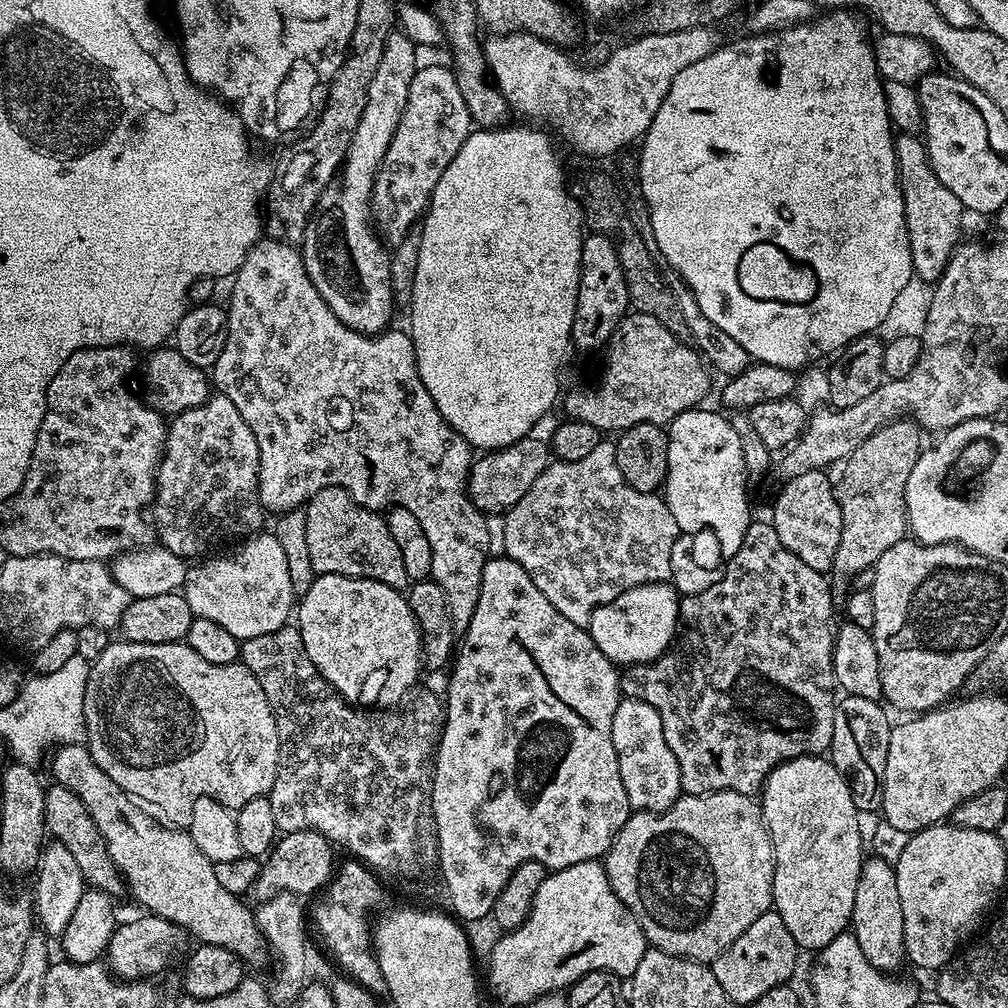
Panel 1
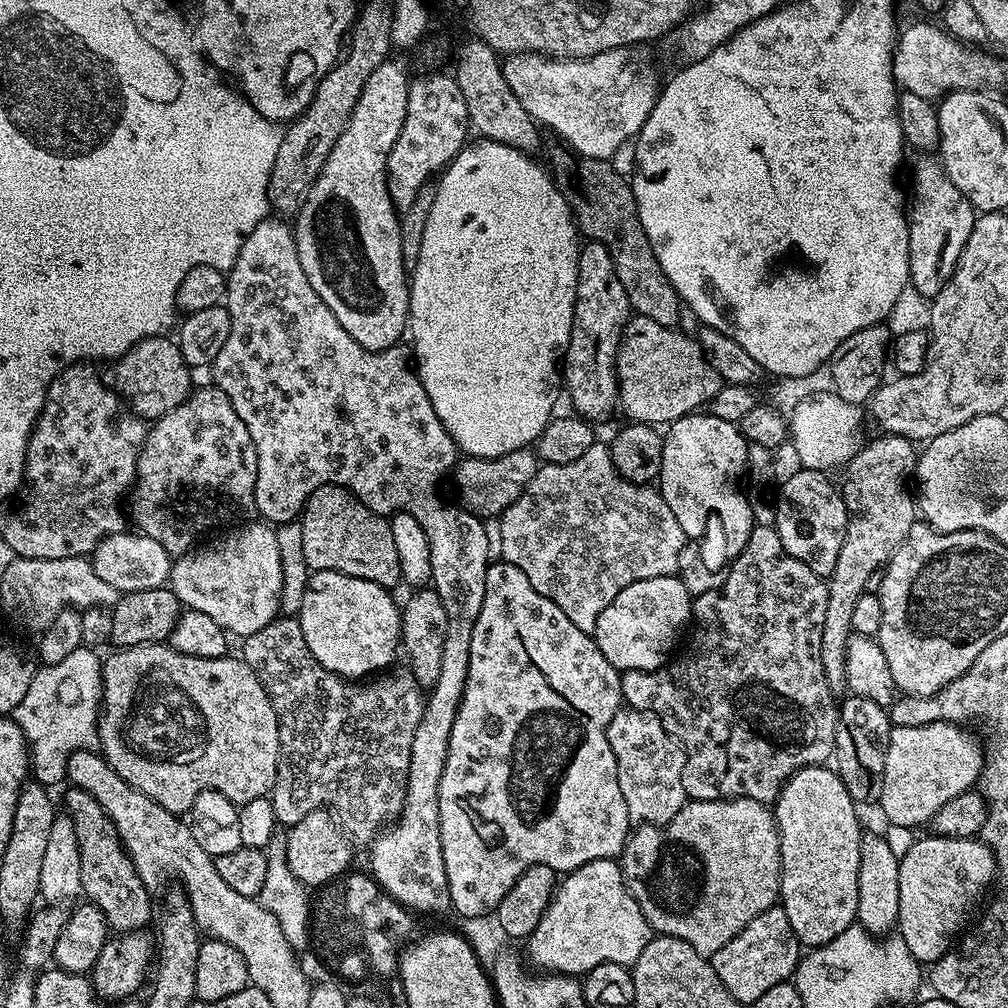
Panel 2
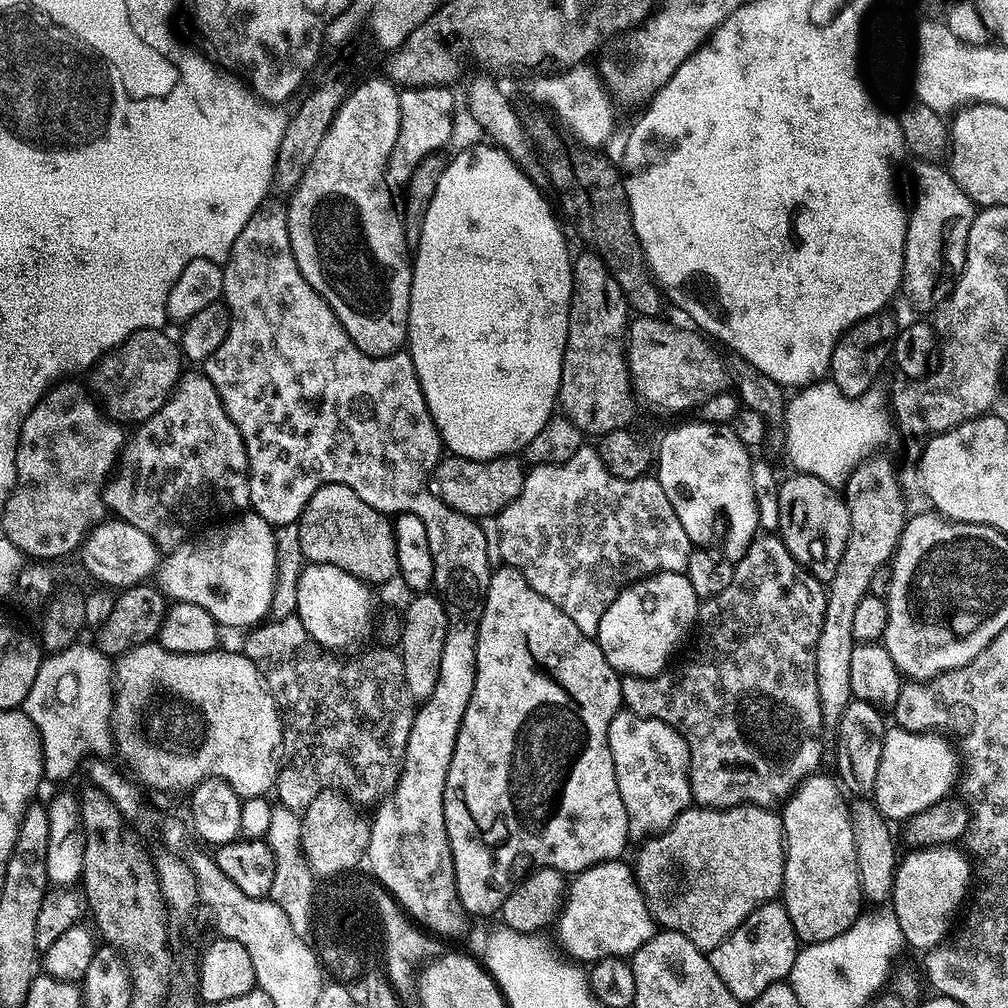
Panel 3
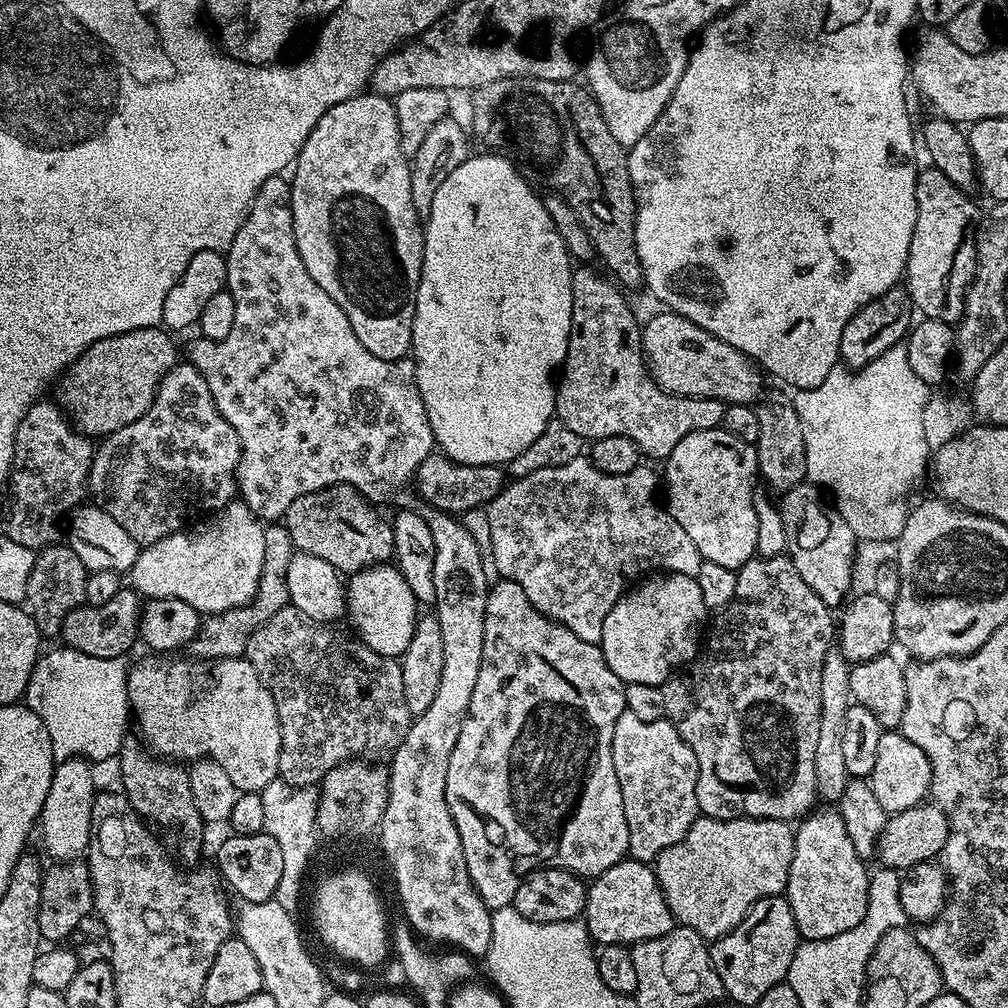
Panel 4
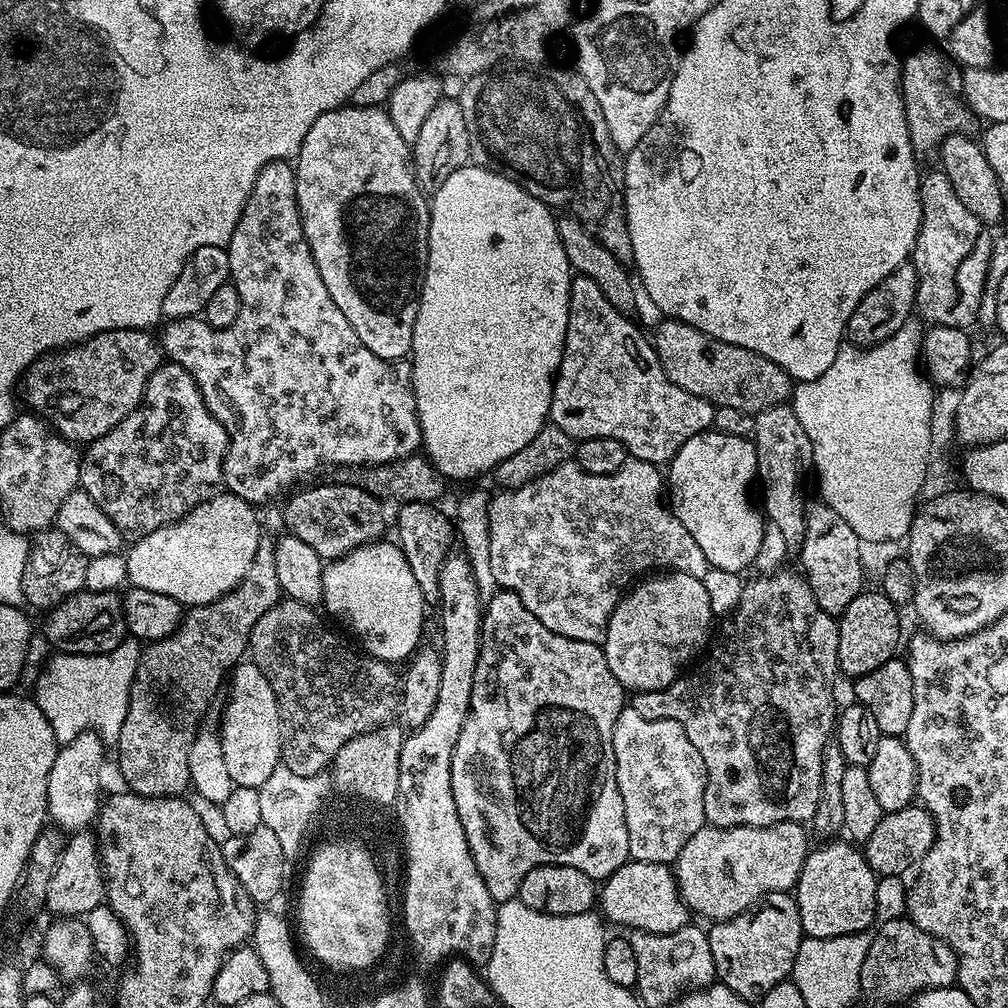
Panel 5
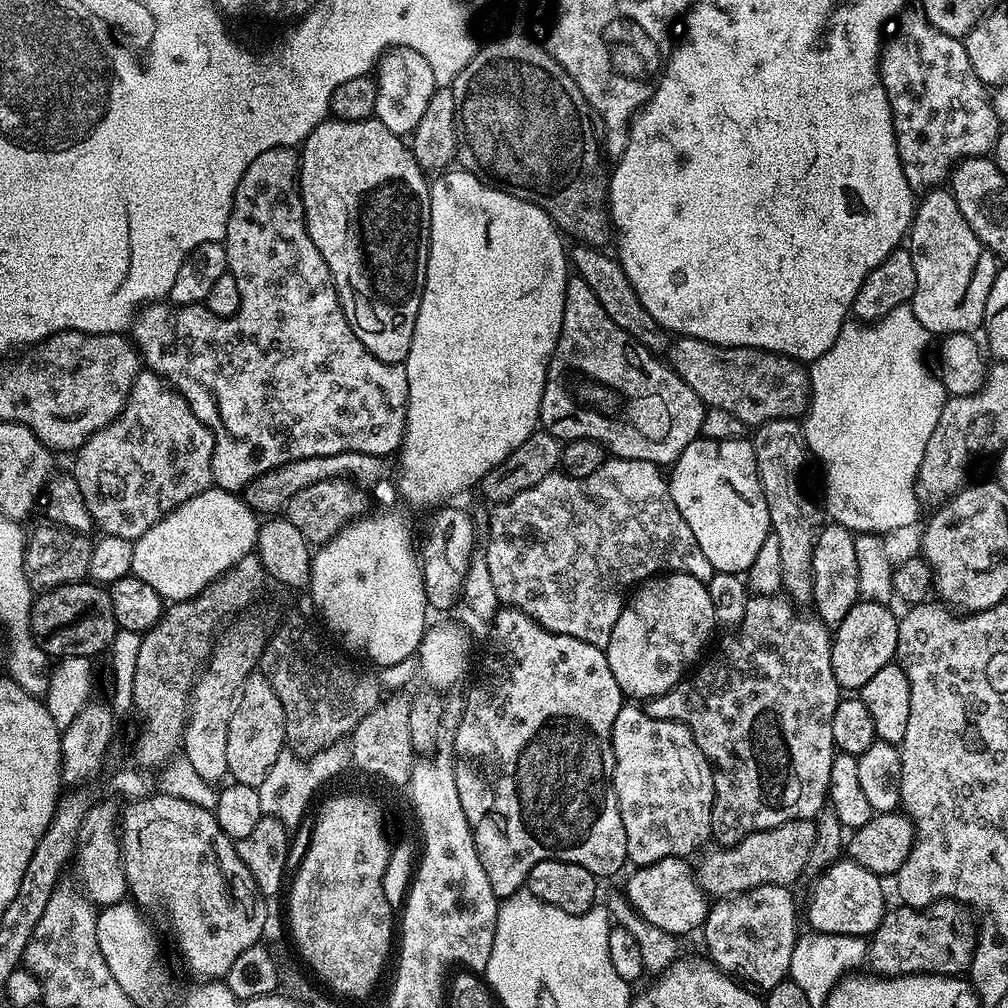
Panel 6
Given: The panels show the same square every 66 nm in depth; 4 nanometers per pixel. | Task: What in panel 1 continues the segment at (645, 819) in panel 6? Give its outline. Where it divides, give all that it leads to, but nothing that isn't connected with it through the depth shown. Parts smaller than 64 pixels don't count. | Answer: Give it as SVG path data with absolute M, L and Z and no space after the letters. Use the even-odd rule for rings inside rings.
M621 699L618 710L614 710L612 745L618 754L618 766L622 774L622 786L626 786L629 809L637 812L665 812L671 804L680 799L682 789L680 787L678 758L674 758L674 750L670 750L670 746L666 746L662 718L658 718L658 710L654 710L654 706L641 700Z

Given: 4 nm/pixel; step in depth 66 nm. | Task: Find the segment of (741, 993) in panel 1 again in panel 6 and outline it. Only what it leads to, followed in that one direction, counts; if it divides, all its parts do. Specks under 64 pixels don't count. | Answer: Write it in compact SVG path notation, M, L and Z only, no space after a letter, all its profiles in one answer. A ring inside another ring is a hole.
M767 884L743 892L740 896L717 899L709 907L708 916L702 925L704 944L708 947L707 959L720 971L728 973L737 981L747 982L749 985L757 984L752 986L759 989L761 993L767 994L771 988L778 986L778 982L782 982L788 976L790 954L794 954L794 946L798 939L796 900L788 892L791 891L783 884Z

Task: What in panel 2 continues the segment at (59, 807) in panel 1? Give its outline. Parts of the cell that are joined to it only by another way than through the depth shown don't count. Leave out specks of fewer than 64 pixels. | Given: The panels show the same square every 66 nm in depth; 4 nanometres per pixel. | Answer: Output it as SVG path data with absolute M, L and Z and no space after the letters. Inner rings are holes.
M72 786L64 796L68 819L74 822L78 838L78 858L80 859L80 886L83 895L102 910L109 929L113 933L138 932L147 929L152 916L150 889L144 885L136 873L136 867L124 851L124 844L118 838L114 822L102 810L102 806L86 790Z

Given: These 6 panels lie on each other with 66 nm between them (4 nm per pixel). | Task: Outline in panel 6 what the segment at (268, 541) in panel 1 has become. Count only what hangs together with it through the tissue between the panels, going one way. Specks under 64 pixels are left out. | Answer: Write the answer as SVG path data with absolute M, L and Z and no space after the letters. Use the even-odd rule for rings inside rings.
M211 487L166 514L132 545L132 571L165 601L189 600L256 547L258 516L237 493Z

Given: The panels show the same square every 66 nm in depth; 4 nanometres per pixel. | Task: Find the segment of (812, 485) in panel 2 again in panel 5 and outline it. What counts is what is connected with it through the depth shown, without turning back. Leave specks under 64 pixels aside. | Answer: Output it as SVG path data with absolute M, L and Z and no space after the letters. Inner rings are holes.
M823 502L809 503L806 508L804 522L804 537L798 549L802 575L808 581L812 597L826 610L826 614L840 617L854 602L854 598L860 595L864 584L864 560L860 557L862 541L854 530L850 530L846 518L838 514L834 509Z

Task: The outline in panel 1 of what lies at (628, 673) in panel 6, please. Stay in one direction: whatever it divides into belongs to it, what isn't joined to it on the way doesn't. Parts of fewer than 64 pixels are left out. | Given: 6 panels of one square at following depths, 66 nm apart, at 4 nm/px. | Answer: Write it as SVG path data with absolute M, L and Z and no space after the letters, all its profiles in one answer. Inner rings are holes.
M671 583L643 584L634 586L614 602L606 602L606 606L598 606L586 626L592 640L606 654L606 658L617 666L634 664L651 664L659 656L663 656L672 647L678 636L680 622L680 601Z

